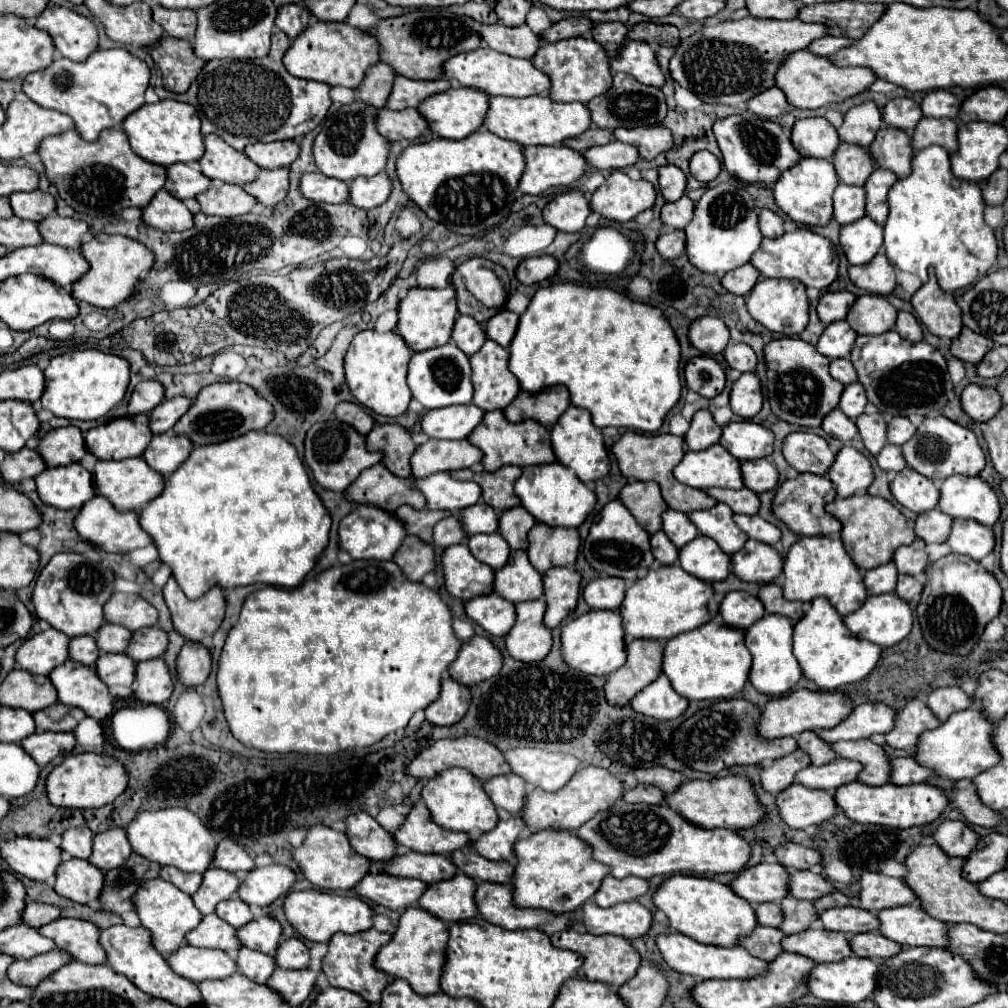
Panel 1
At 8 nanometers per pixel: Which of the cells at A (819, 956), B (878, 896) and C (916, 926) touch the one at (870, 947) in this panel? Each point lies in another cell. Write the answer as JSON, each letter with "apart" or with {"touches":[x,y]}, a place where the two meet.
{"A":{"touches":[847,944]},"B":"apart","C":{"touches":[889,938]}}

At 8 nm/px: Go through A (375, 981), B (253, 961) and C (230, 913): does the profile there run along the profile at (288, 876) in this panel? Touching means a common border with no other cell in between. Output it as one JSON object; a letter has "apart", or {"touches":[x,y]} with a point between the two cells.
{"A":"apart","B":"apart","C":{"touches":[244,902]}}

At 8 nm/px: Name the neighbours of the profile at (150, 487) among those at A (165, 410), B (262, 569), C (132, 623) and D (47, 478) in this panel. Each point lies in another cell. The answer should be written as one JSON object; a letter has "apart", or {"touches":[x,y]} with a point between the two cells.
{"A":"apart","B":{"touches":[157,496]},"C":"apart","D":{"touches":[93,483]}}

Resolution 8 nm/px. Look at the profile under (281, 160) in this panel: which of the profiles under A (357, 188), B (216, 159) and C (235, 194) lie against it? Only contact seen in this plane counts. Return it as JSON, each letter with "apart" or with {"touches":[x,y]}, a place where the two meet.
{"A":"apart","B":{"touches":[251,160]},"C":"apart"}

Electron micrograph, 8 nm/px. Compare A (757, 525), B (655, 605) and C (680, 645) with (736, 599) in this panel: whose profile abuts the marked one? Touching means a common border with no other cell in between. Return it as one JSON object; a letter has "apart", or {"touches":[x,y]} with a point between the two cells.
{"A":"apart","B":{"touches":[719,609]},"C":{"touches":[732,626]}}

